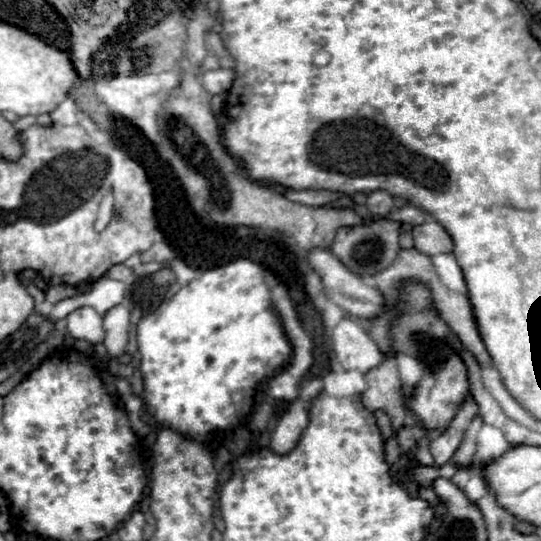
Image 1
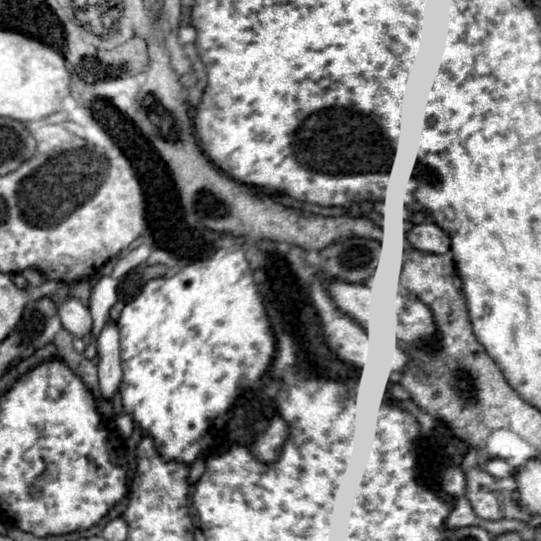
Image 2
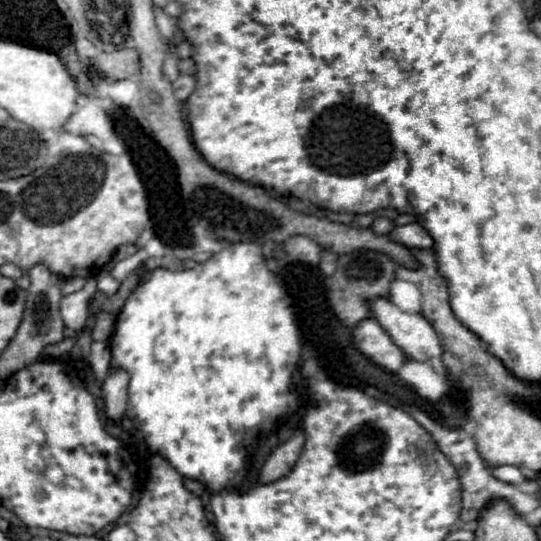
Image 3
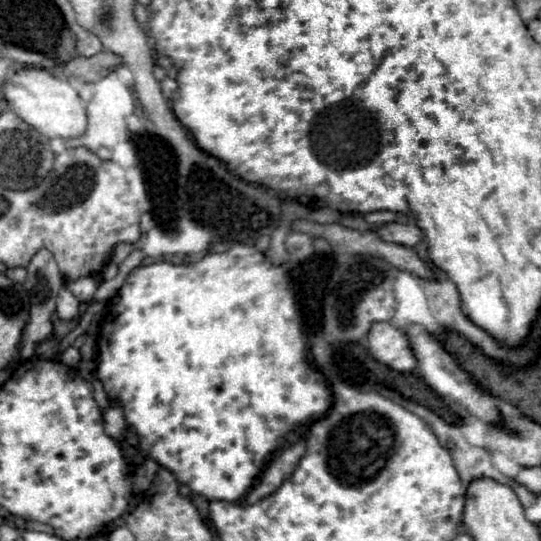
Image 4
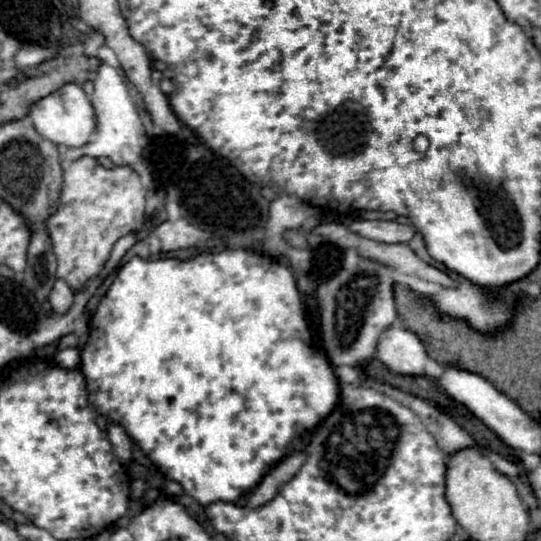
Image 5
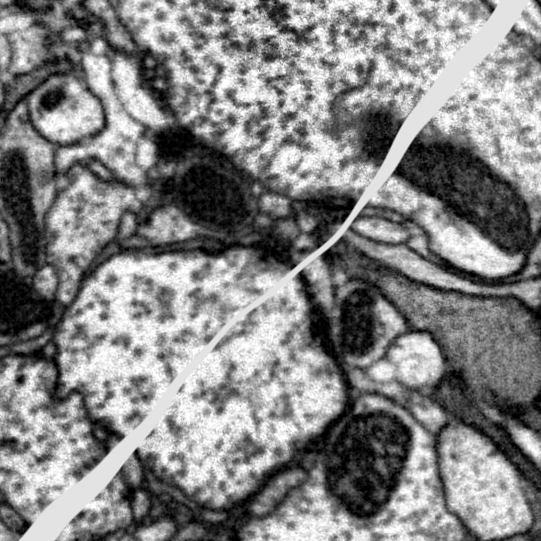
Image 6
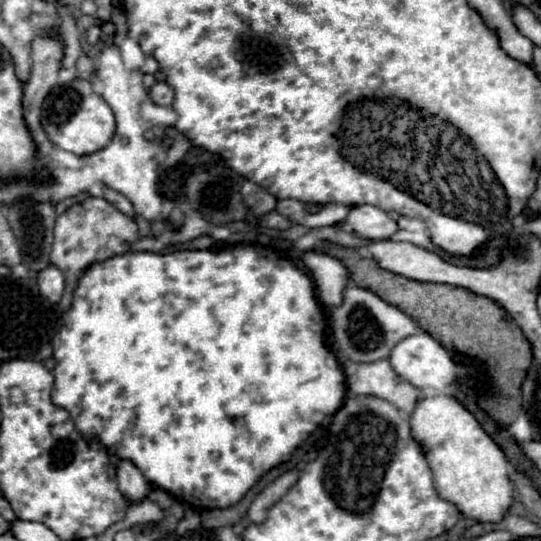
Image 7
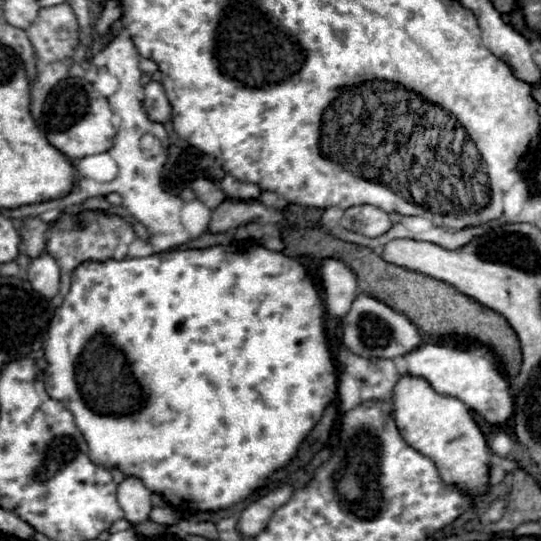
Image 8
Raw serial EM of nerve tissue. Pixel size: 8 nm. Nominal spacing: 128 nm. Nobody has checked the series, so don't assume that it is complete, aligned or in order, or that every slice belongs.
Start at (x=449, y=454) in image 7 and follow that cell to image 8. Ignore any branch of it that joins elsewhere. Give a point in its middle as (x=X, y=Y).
(x=439, y=426)

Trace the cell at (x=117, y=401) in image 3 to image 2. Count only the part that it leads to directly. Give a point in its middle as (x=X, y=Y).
(x=110, y=373)

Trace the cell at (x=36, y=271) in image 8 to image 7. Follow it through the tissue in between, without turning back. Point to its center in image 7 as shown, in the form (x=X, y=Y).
(x=50, y=282)

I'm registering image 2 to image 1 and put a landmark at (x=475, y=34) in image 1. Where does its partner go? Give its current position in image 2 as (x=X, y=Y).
(x=484, y=36)

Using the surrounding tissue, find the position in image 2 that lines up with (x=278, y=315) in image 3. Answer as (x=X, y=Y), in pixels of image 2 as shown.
(x=259, y=311)

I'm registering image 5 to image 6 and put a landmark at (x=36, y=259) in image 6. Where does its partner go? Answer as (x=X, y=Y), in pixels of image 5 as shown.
(x=46, y=267)

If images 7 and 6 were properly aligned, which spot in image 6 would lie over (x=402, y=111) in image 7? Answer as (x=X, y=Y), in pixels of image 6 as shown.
(x=396, y=106)

